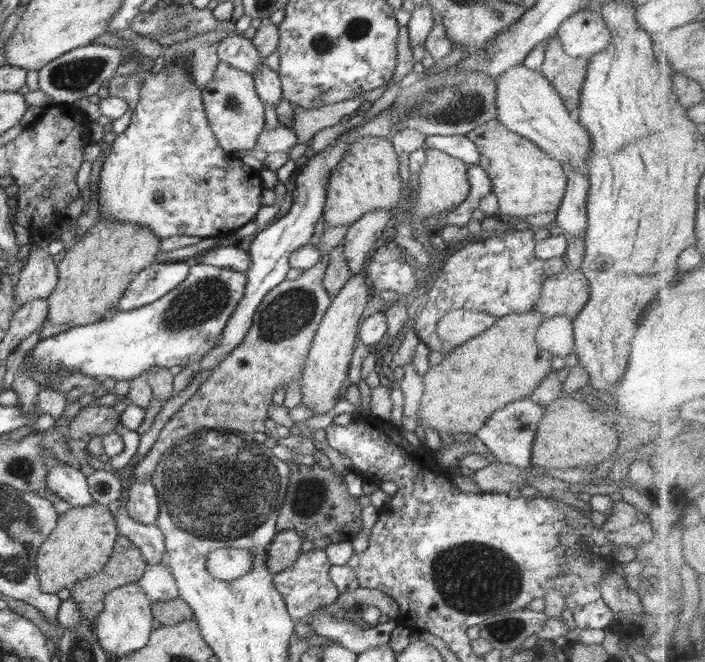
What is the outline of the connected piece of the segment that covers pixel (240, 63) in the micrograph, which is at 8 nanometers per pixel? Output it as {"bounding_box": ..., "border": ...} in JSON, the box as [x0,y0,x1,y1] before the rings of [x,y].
{"bounding_box":[219,35,264,74],"border":[[[229,35],[219,43],[219,61],[230,64],[235,69],[252,74],[264,62],[253,46],[253,42],[242,35]]]}

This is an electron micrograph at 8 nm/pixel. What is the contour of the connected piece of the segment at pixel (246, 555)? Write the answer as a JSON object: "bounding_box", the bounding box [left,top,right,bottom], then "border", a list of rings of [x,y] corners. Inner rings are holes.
{"bounding_box":[207,548,253,581],"border":[[[220,548],[208,556],[207,572],[222,581],[232,581],[250,571],[253,557],[246,549]]]}

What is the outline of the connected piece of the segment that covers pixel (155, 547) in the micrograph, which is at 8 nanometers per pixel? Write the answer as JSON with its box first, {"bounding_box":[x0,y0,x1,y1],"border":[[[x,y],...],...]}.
{"bounding_box":[115,490,166,566],"border":[[[127,490],[121,492],[122,506],[115,514],[117,528],[120,536],[128,538],[142,552],[148,566],[164,562],[166,548],[163,533],[156,525],[147,526],[132,519],[125,510]]]}

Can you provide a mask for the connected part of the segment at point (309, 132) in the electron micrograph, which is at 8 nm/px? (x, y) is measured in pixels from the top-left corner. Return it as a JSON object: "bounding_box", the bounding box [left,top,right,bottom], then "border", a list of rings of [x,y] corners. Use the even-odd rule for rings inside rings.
{"bounding_box":[292,97,365,144],"border":[[[358,97],[318,108],[304,109],[293,106],[292,129],[297,134],[298,144],[309,144],[318,131],[338,124],[343,116],[358,112],[365,100]]]}

